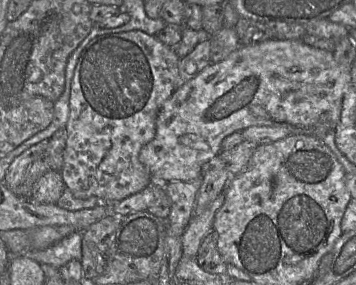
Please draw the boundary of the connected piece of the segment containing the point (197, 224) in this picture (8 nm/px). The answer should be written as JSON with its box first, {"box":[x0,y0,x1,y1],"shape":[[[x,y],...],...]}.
{"box":[182,193,224,258],"shape":[[[221,193],[200,214],[193,214],[182,240],[182,257],[197,258],[199,247],[205,236],[213,230],[213,221],[216,212],[224,203],[224,193]]]}

